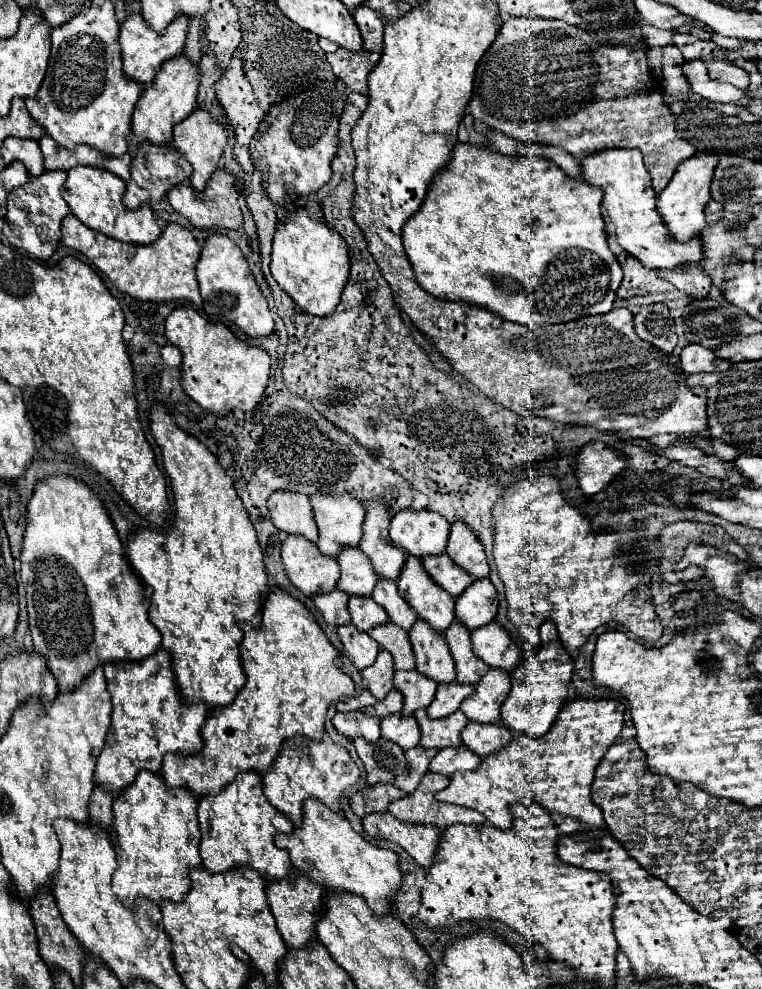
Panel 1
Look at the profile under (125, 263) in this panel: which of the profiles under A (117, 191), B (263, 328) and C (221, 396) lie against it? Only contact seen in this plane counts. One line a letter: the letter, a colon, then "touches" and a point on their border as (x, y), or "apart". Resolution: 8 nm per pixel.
A: touches (111, 236)
B: touches (197, 279)
C: touches (190, 305)

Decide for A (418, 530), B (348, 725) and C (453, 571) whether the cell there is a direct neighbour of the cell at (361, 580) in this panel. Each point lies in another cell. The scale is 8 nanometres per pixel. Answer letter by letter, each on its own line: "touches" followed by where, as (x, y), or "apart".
A: apart
B: apart
C: apart

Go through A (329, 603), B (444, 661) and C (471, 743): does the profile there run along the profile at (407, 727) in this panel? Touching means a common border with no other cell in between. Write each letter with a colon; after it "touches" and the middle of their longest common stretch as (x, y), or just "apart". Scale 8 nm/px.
A: apart
B: apart
C: apart

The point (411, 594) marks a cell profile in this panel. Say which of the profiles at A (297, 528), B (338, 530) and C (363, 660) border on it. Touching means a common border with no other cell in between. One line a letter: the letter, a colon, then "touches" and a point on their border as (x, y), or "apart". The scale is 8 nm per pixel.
A: apart
B: apart
C: apart

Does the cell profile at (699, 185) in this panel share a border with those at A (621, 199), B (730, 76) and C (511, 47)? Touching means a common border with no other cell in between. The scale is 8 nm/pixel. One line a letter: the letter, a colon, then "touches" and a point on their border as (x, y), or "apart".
A: touches (667, 228)
B: apart
C: touches (674, 172)

